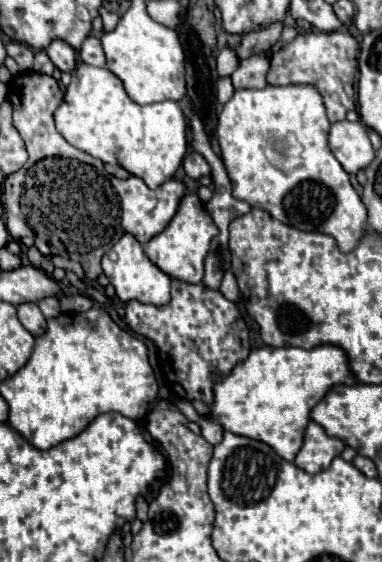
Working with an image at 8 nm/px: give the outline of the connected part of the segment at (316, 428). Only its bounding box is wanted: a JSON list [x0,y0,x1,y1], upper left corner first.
[294,421,346,473]

